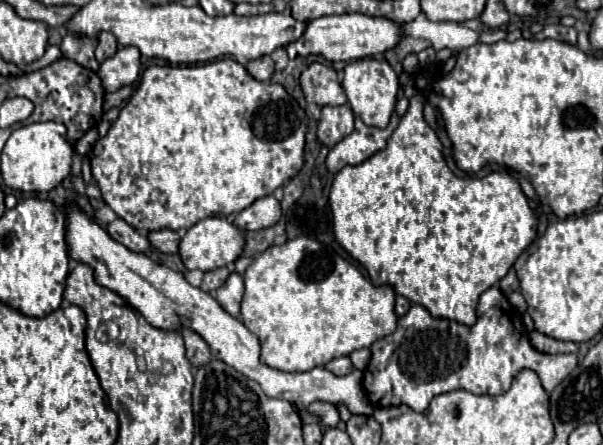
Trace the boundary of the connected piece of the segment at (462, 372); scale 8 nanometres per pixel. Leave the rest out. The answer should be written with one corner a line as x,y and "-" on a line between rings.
498,286
488,288
480,296
478,320
474,326
462,326
454,320
434,318
428,314
428,310
424,306
414,304
402,318
398,318
396,330
392,334
380,338
378,342
374,342
370,350
372,350
372,358
364,370
364,390
368,394
368,400
376,408
406,404
414,412
424,412
434,396
452,392
452,390
468,390
472,394
490,394
490,396
504,394
510,388
512,378
524,368
534,370
540,376
544,390
552,392
578,364
576,354
538,352
528,340
528,332
522,324
522,314
508,302
508,298
502,294
502,290

